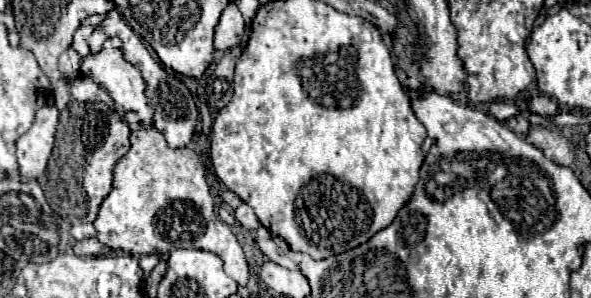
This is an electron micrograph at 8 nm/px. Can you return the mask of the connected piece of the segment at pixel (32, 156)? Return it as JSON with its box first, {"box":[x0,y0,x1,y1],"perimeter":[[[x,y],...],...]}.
{"box":[17,106,59,178],"perimeter":[[[43,106],[35,114],[35,124],[17,140],[17,160],[21,178],[39,178],[45,172],[47,160],[53,150],[55,128],[59,110],[55,106]]]}

